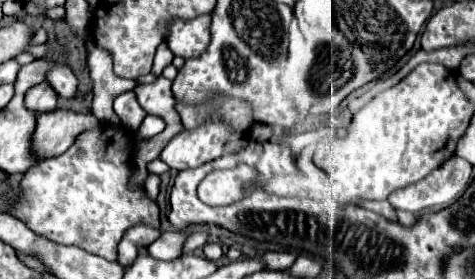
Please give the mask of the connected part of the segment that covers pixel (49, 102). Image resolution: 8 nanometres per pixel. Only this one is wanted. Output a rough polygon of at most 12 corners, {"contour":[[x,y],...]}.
{"contour":[[42,81],[26,91],[24,107],[36,115],[56,109],[54,89]]}

